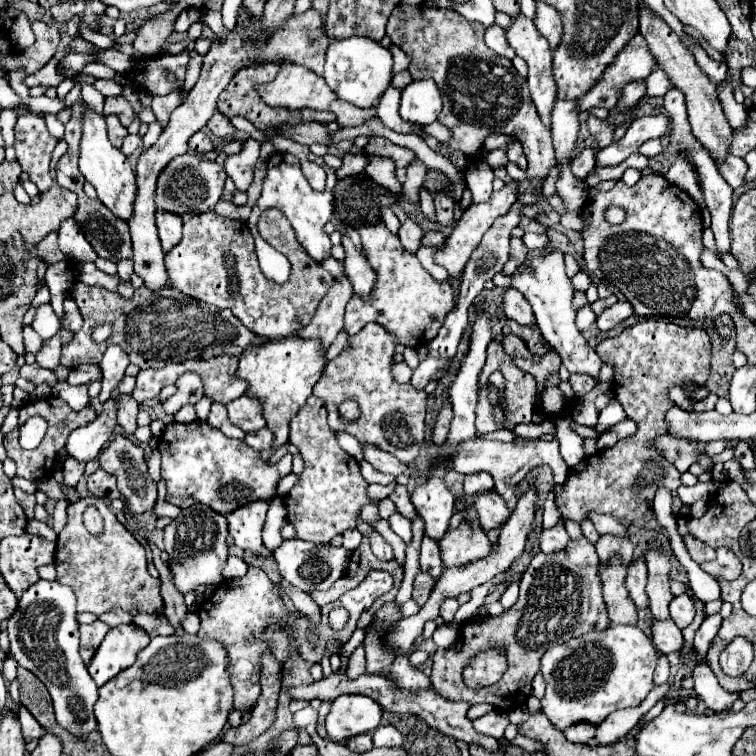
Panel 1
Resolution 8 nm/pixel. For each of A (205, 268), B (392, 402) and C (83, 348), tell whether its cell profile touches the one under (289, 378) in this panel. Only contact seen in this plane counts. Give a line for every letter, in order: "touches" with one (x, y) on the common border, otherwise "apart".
A: touches (280, 338)
B: touches (320, 377)
C: touches (254, 345)

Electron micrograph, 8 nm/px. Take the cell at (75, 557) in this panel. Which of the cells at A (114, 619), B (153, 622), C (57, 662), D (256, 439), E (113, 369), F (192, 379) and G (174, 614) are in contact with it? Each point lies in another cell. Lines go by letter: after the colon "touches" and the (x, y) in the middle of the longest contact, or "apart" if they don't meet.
A: touches (115, 606)
B: touches (150, 612)
C: touches (72, 590)
D: apart
E: apart
F: apart
G: touches (161, 595)

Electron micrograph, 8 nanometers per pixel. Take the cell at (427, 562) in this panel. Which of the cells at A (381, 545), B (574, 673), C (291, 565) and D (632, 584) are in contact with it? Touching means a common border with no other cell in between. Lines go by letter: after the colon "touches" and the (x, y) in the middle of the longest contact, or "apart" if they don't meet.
A: apart
B: apart
C: apart
D: apart

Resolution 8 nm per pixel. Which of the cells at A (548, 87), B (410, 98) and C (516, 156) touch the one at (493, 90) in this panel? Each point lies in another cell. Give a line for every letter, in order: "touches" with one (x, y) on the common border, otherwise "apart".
A: touches (535, 105)
B: touches (438, 90)
C: touches (523, 152)

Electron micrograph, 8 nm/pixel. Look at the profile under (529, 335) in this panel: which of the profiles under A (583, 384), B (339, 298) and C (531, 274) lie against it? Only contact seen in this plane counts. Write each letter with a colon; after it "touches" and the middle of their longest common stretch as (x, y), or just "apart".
A: apart
B: apart
C: touches (539, 331)

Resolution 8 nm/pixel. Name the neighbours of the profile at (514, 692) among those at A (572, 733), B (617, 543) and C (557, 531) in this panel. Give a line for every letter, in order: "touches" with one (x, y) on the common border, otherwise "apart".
A: apart
B: touches (597, 554)
C: touches (555, 551)

